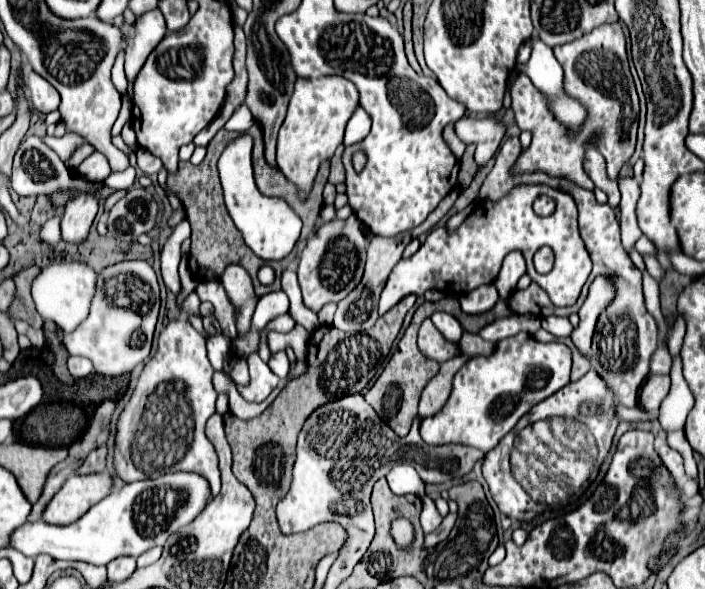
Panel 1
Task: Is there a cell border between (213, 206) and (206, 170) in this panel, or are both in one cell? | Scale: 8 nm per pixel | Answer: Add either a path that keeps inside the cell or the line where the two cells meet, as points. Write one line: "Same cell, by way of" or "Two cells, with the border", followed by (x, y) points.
Same cell, by way of (202, 190)

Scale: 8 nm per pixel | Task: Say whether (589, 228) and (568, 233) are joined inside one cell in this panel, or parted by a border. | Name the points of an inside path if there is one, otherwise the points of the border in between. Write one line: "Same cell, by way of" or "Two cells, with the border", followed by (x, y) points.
Two cells, with the border (584, 286), (590, 277), (593, 262), (587, 251), (584, 239), (579, 233), (575, 200), (567, 192), (556, 188)

